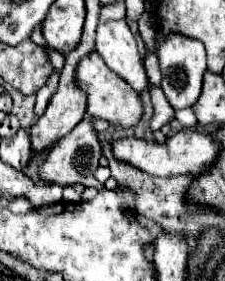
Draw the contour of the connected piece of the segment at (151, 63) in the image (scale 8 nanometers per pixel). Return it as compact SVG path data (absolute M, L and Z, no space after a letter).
M146 54L144 68L146 68L146 74L148 74L148 82L152 86L160 86L160 66L158 66L156 54Z

